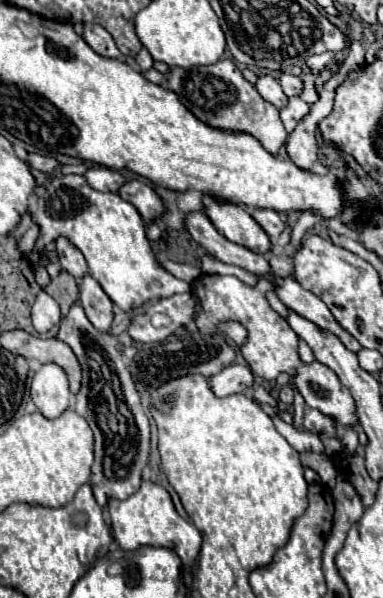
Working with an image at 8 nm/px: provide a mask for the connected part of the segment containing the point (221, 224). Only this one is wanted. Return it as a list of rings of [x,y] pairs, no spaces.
[[[204,195],[204,209],[206,215],[210,215],[214,227],[218,227],[226,239],[244,245],[254,253],[268,253],[272,249],[266,231],[242,205],[218,203],[216,199],[210,199],[210,195]]]

